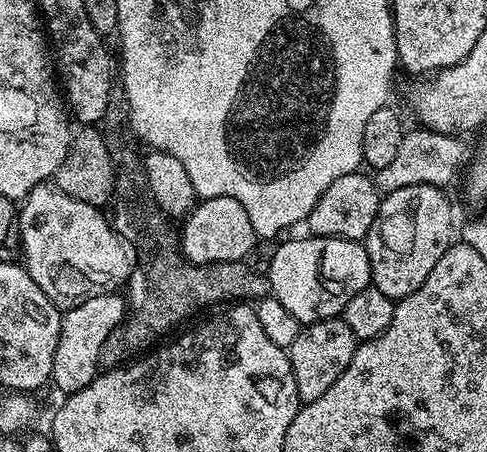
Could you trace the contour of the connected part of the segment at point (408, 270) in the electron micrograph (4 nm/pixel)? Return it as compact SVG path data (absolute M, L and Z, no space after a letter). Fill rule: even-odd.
M408 185L389 192L379 202L364 246L370 262L370 282L384 297L397 301L416 293L428 281L436 261L455 242L454 211L446 194L443 188L432 185Z

